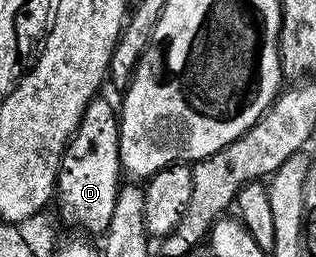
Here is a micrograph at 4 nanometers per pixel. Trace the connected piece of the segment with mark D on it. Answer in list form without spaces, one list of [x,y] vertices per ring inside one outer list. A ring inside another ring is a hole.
[[[95,97],[89,103],[75,134],[65,147],[61,158],[60,169],[57,174],[57,201],[61,203],[63,214],[71,215],[75,222],[91,233],[104,234],[110,225],[116,205],[117,192],[121,185],[123,168],[118,151],[118,137],[120,135],[120,120],[116,108],[102,97]]]

